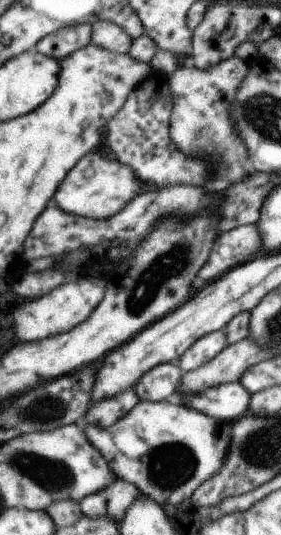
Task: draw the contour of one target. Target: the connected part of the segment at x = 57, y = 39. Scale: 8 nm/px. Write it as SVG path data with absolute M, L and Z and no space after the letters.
M91 23L65 27L56 33L49 34L49 38L38 42L36 50L61 62L75 51L89 46L92 43L92 32L93 25Z

